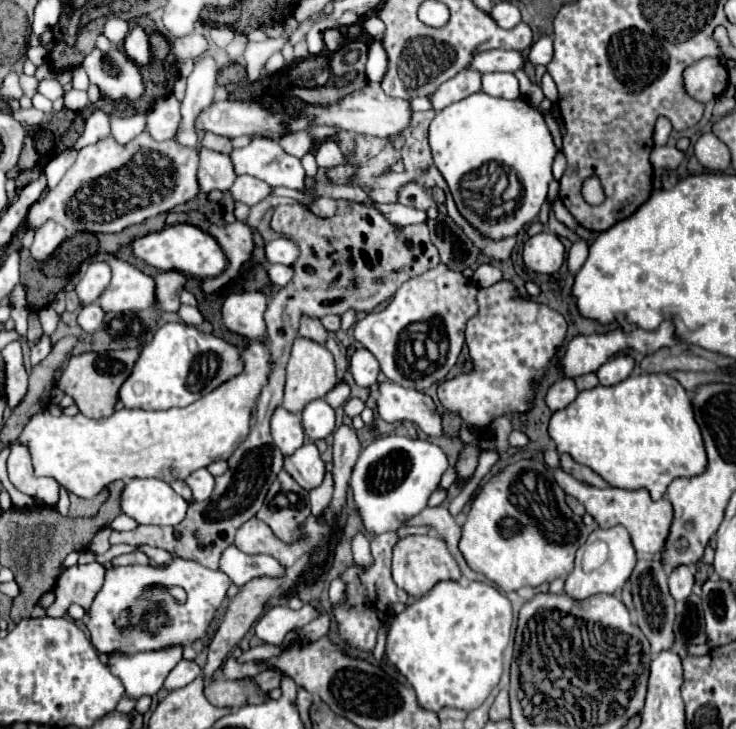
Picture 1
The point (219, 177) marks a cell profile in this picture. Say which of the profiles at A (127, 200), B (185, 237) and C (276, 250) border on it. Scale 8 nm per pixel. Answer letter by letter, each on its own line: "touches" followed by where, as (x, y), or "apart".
A: touches (197, 170)
B: apart
C: apart

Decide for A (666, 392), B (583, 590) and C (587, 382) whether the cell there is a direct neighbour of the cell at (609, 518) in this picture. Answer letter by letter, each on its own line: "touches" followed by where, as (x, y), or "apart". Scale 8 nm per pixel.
A: touches (637, 489)
B: touches (626, 531)
C: apart

